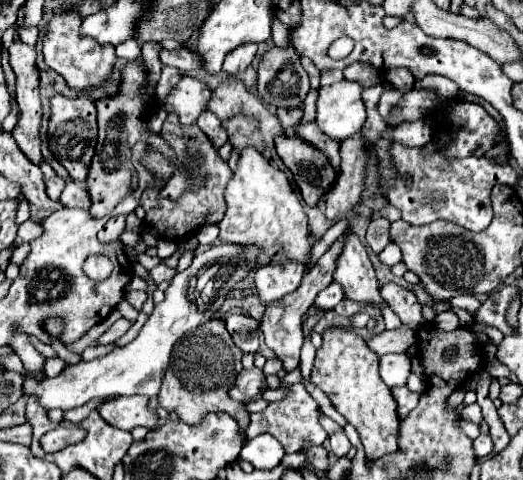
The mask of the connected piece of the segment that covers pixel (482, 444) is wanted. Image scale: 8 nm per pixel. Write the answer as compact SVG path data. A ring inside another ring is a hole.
M481 435L481 439L475 439L473 443L475 457L487 457L493 451L493 441L487 435Z

